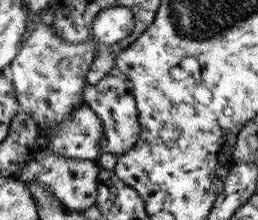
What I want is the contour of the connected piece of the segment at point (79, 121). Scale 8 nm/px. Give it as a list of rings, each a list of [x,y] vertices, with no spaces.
[[[83,105],[73,114],[71,121],[54,126],[40,125],[38,142],[35,147],[36,151],[51,149],[57,155],[67,156],[71,159],[97,160],[103,153],[100,148],[102,135],[102,121],[88,105]]]

